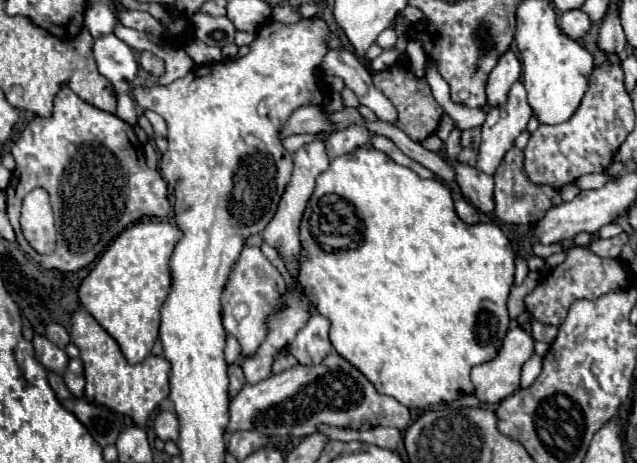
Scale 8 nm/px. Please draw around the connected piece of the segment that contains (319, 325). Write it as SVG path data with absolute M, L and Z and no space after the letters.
M313 311L305 327L297 333L293 343L289 345L289 353L301 365L323 363L323 359L333 351L327 333L329 333L329 321L323 315Z

